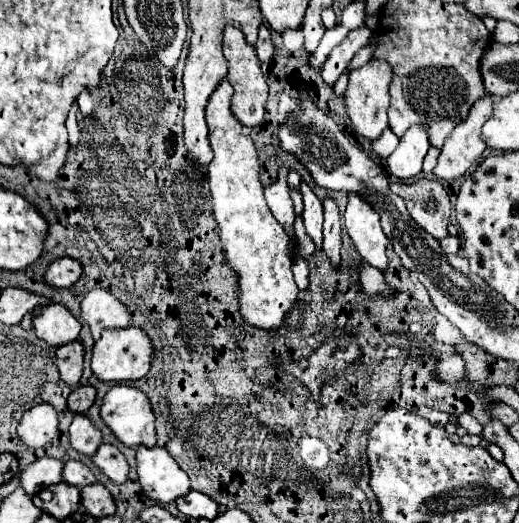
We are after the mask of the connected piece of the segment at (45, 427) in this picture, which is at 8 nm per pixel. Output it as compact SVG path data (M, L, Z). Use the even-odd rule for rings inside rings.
M35 405L19 421L17 435L27 447L41 449L55 437L57 425L57 411L51 409L51 405Z

